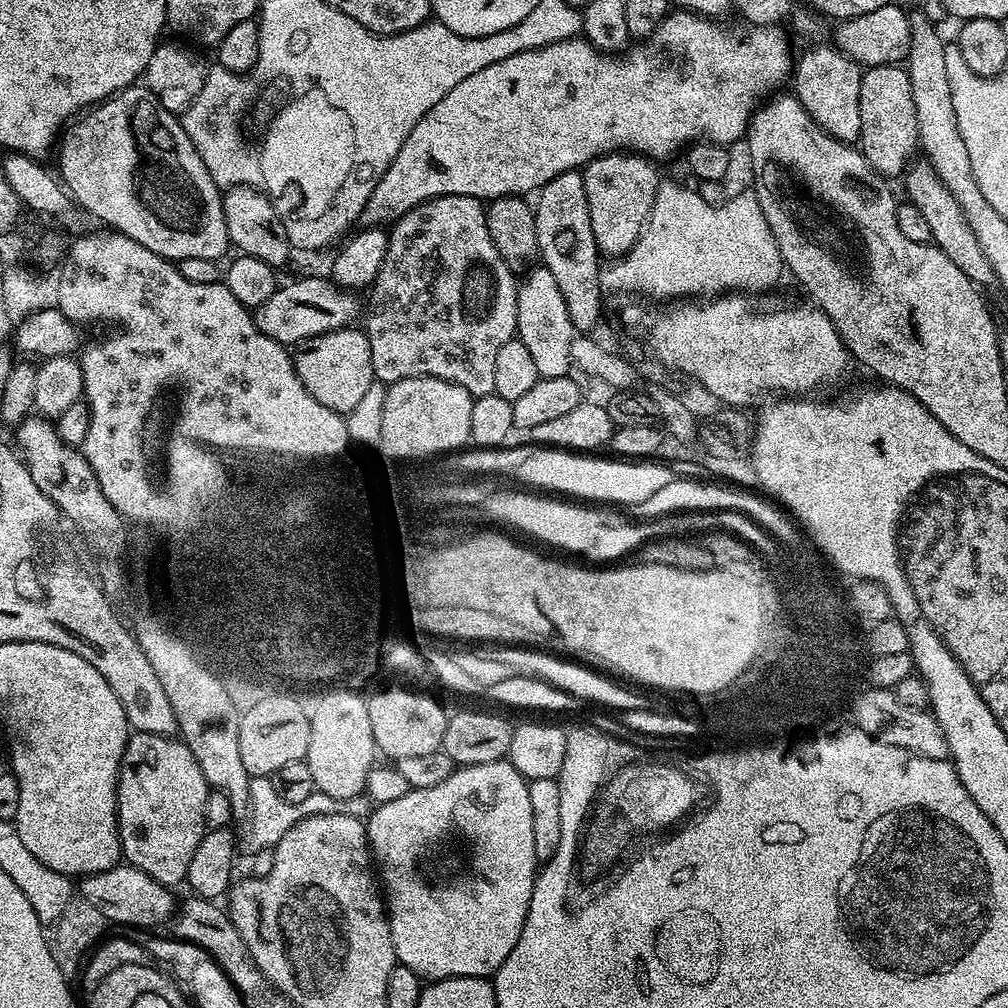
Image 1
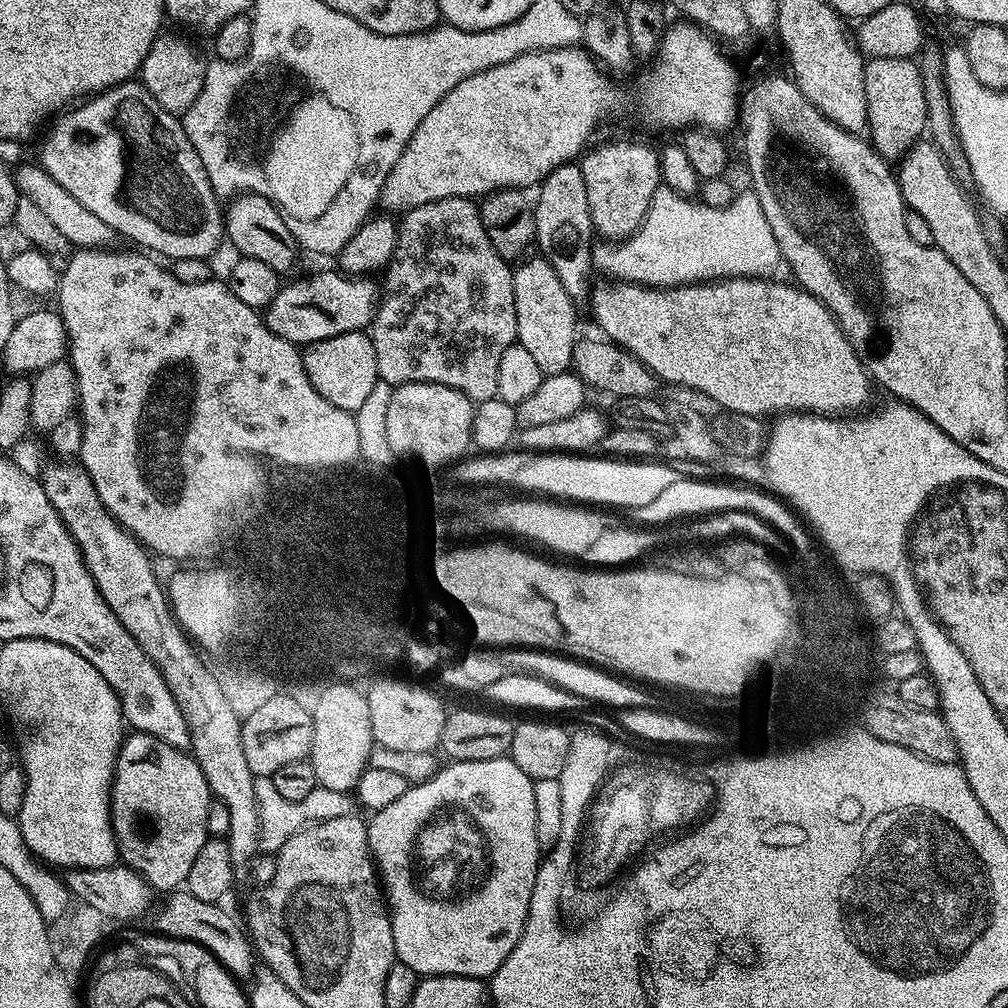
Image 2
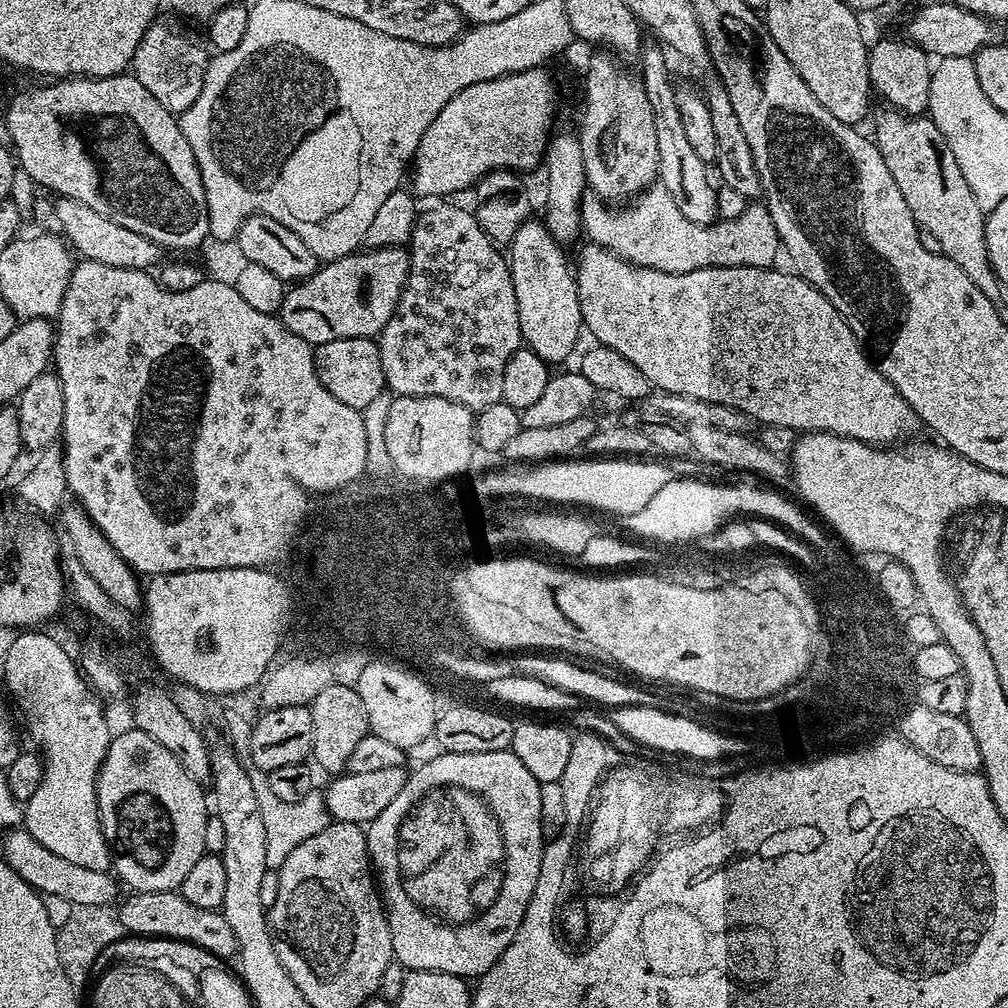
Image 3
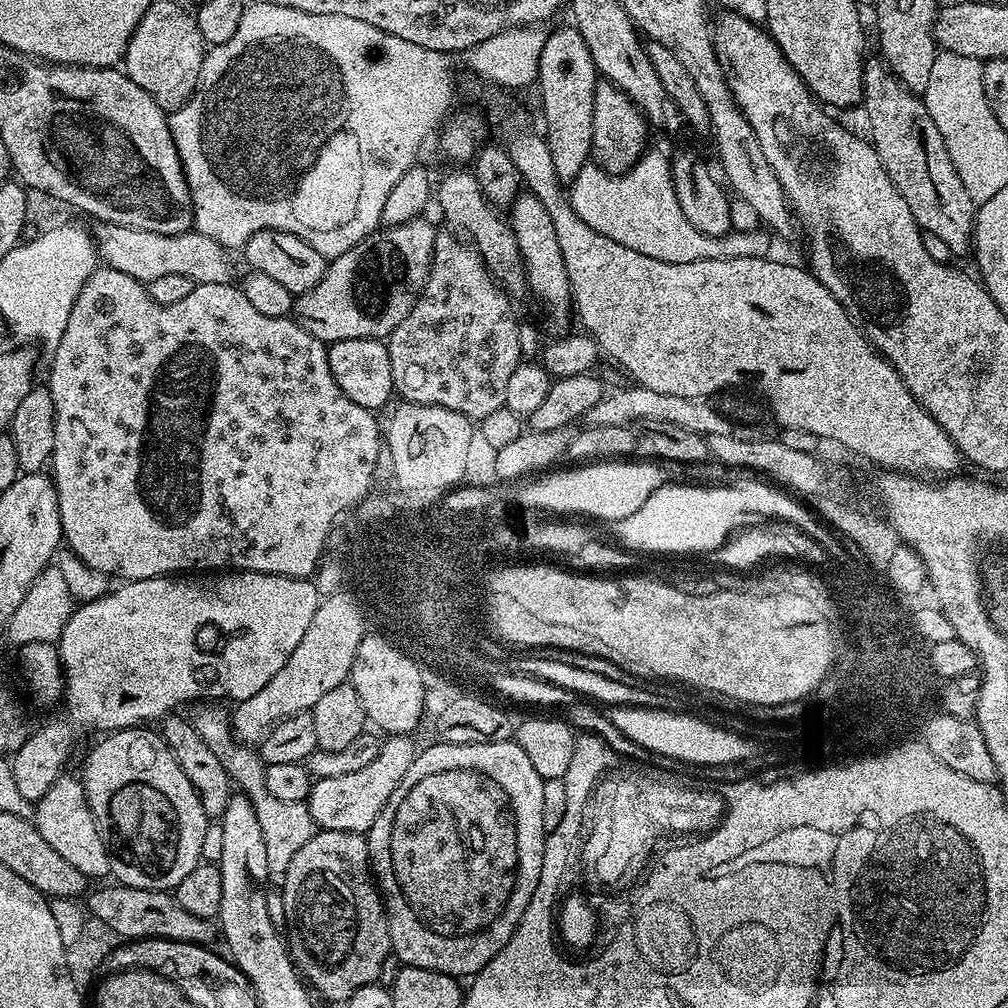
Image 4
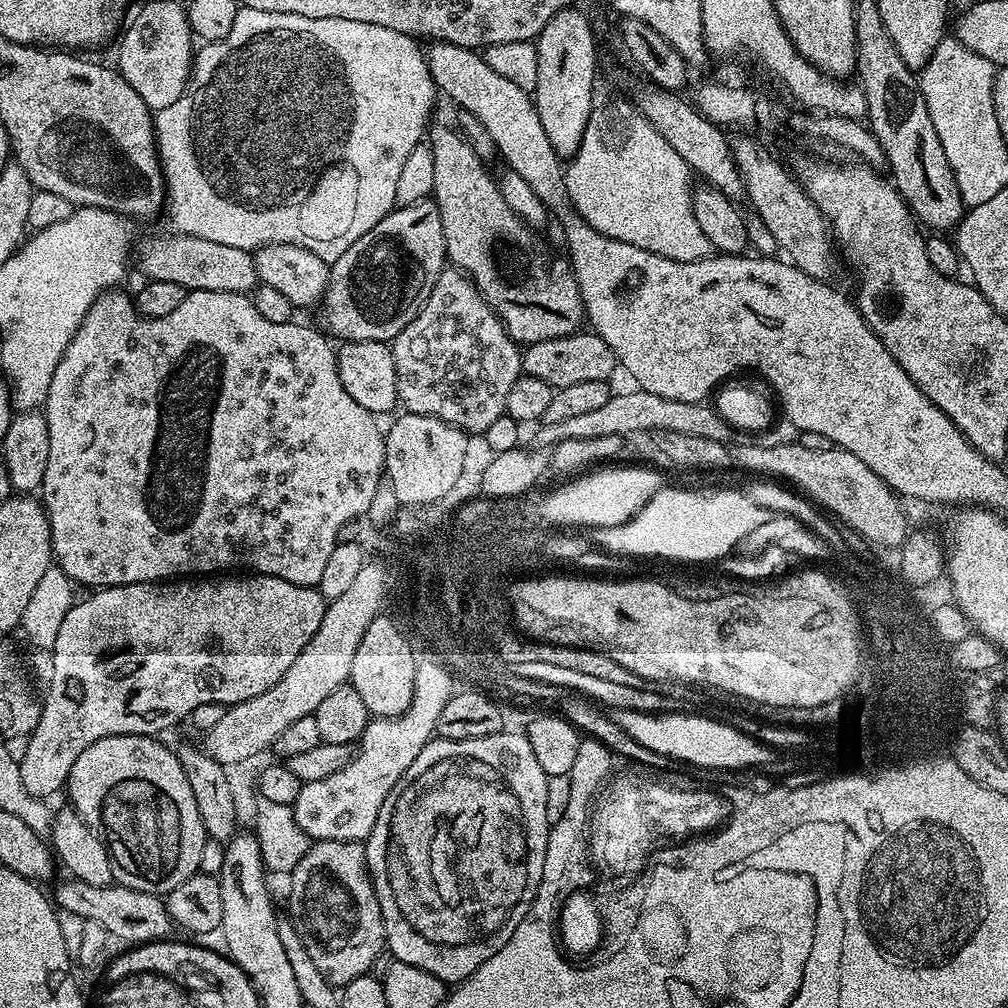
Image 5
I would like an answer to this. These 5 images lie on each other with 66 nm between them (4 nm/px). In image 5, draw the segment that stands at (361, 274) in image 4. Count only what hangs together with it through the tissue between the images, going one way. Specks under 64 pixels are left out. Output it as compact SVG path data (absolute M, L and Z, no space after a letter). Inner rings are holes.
M420 200L393 209L378 226L362 234L342 258L331 261L322 301L323 327L344 342L390 342L420 312L447 260L445 232L435 201Z

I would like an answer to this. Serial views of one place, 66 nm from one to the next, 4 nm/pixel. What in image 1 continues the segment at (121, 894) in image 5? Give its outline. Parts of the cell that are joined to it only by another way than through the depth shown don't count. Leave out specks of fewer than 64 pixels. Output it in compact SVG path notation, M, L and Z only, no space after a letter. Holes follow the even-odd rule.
M189 895L189 900L179 905L175 913L175 935L190 944L196 944L206 950L216 959L218 966L227 969L228 977L232 979L241 996L255 1002L261 999L262 993L269 989L268 980L258 970L246 942L242 942L242 934L238 934L238 926L228 917L227 911L219 903L201 900L199 896ZM220 907L220 908L219 908ZM261 991L261 992L260 992Z

